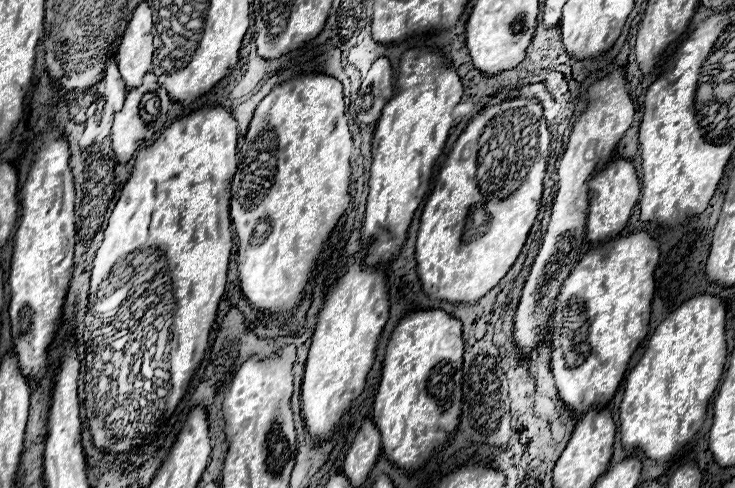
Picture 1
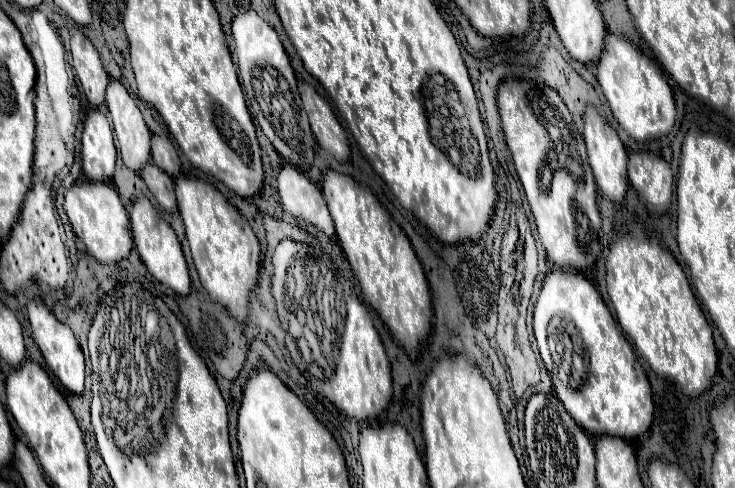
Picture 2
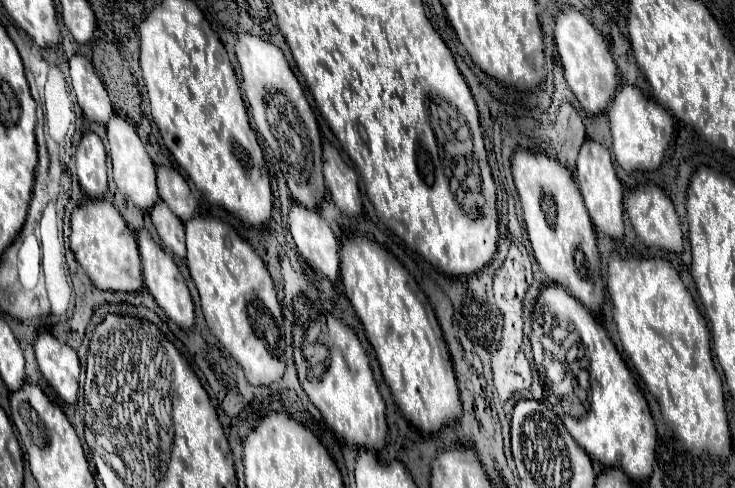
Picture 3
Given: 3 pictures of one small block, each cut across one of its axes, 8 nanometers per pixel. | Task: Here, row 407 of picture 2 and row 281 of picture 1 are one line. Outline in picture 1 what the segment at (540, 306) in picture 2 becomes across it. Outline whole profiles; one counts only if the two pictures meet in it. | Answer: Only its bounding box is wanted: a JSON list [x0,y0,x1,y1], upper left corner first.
[550,232,658,414]

